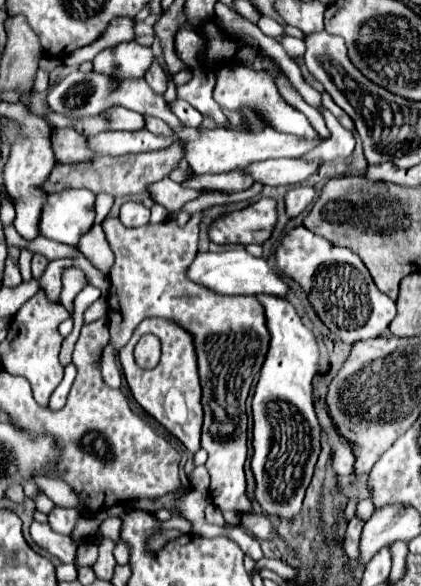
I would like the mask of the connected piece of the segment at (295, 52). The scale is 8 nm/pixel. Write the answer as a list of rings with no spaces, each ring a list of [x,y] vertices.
[[[281,37],[279,43],[283,45],[283,49],[287,51],[287,55],[297,61],[297,59],[303,59],[303,53],[305,53],[305,45],[301,39],[295,39],[295,37]]]

